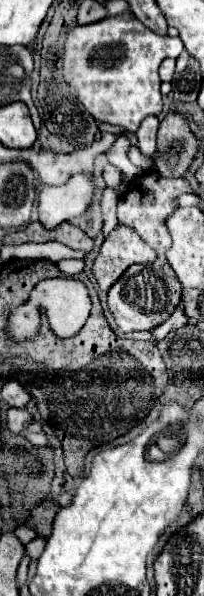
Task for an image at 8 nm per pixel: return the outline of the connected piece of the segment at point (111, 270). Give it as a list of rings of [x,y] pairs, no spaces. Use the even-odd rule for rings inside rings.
[[[118,226],[102,244],[96,260],[94,260],[94,276],[102,288],[102,292],[108,292],[110,284],[114,284],[122,272],[136,264],[136,262],[154,262],[156,254],[152,254],[152,248],[140,240],[140,236],[128,228]]]

